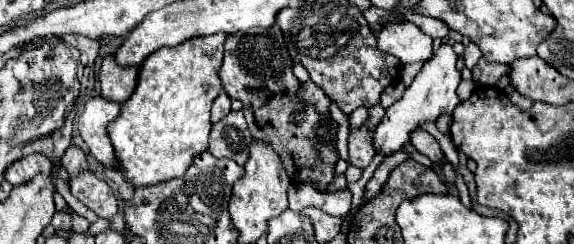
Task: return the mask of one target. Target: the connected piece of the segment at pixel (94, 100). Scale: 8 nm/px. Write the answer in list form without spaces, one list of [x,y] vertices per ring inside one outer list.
[[[92,96],[86,102],[86,108],[82,116],[78,118],[78,130],[84,142],[90,148],[90,154],[106,168],[112,168],[116,164],[114,148],[110,144],[106,126],[118,118],[120,114],[120,104],[106,100],[102,96]]]

